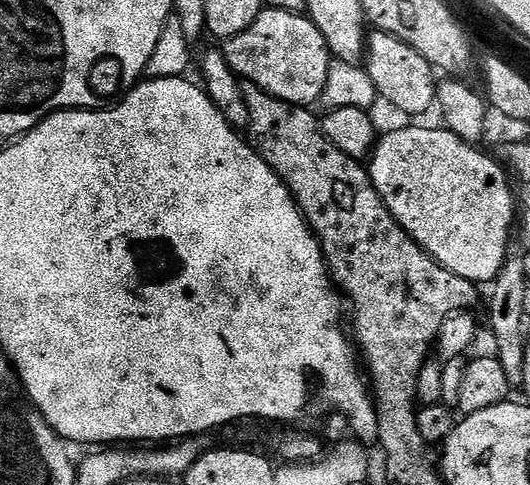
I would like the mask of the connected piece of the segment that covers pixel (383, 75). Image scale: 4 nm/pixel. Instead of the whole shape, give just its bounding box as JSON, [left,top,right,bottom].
[364,30,439,117]

